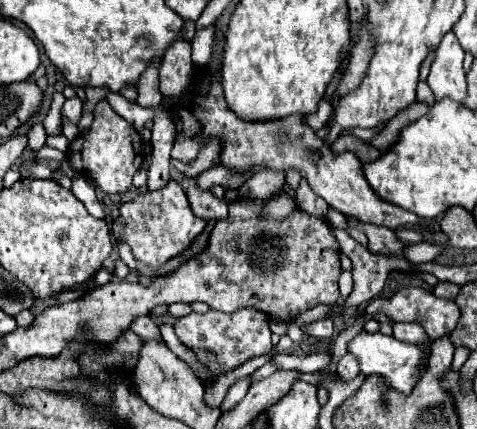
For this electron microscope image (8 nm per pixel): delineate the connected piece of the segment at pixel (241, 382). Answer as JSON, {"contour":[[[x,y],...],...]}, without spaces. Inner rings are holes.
{"contour":[[[250,375],[234,381],[234,385],[226,393],[224,403],[220,405],[220,411],[222,413],[228,413],[230,409],[234,409],[234,405],[238,405],[238,401],[242,401],[242,397],[246,395],[246,389],[250,389],[250,385],[252,385],[252,377]]]}

